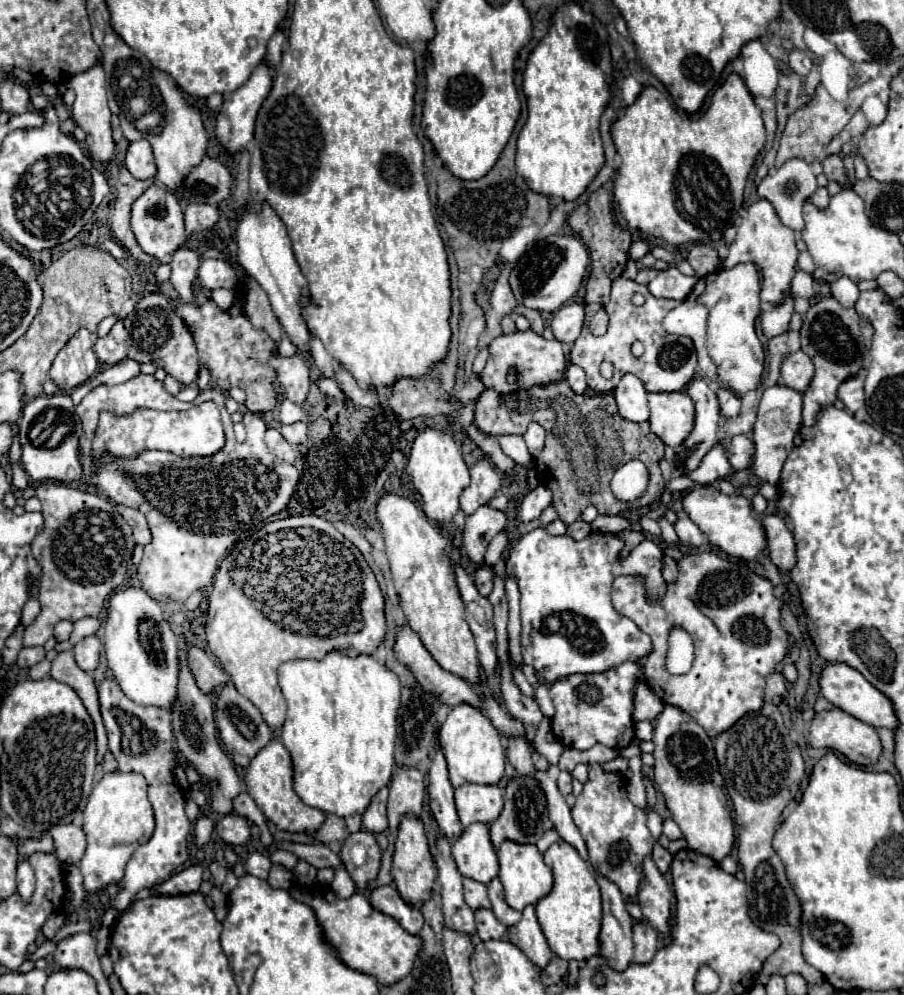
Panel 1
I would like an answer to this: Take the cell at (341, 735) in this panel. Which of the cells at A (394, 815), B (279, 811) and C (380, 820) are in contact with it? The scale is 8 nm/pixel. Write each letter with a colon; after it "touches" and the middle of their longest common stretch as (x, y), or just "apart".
A: touches (391, 776)
B: touches (292, 778)
C: touches (372, 798)

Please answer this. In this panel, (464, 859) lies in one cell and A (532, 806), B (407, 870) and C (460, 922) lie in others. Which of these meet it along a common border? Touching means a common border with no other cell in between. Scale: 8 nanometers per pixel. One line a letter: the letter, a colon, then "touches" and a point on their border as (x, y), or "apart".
A: touches (490, 838)
B: apart
C: touches (455, 861)

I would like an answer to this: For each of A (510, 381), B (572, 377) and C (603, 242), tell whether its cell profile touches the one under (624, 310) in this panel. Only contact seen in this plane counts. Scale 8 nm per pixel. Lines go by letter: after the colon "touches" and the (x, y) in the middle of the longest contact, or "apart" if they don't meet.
A: touches (567, 356)
B: touches (584, 373)
C: touches (610, 289)

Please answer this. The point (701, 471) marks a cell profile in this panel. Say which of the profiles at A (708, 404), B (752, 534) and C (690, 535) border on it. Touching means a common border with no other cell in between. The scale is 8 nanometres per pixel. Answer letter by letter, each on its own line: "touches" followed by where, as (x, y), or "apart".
A: touches (701, 459)
B: touches (704, 485)
C: apart

